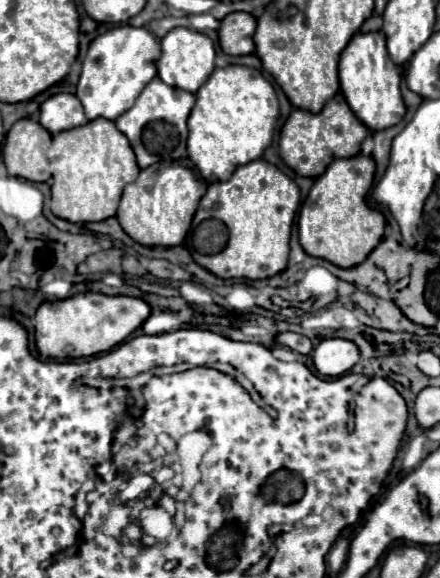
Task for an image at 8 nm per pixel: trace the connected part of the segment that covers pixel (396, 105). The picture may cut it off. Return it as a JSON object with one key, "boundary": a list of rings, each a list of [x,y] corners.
{"boundary":[[[371,31],[371,33],[357,33],[349,45],[341,53],[339,61],[339,81],[341,81],[341,91],[351,107],[355,111],[357,119],[367,125],[369,129],[387,129],[397,125],[403,115],[405,115],[405,105],[403,97],[399,91],[401,75],[395,67],[395,63],[387,55],[385,47],[385,35],[381,31]]]}

